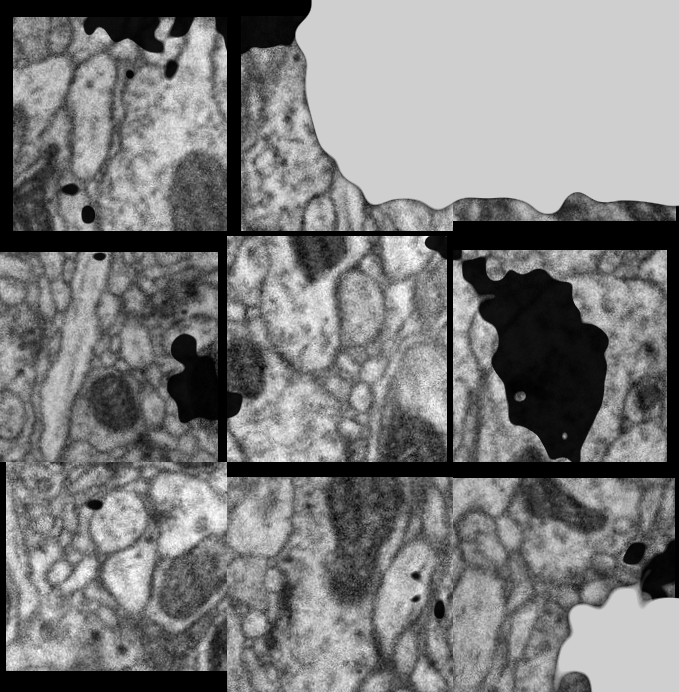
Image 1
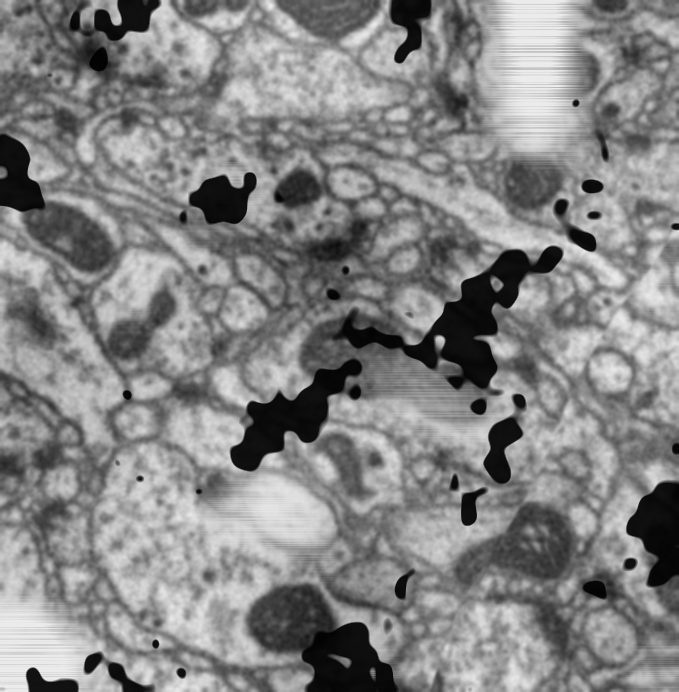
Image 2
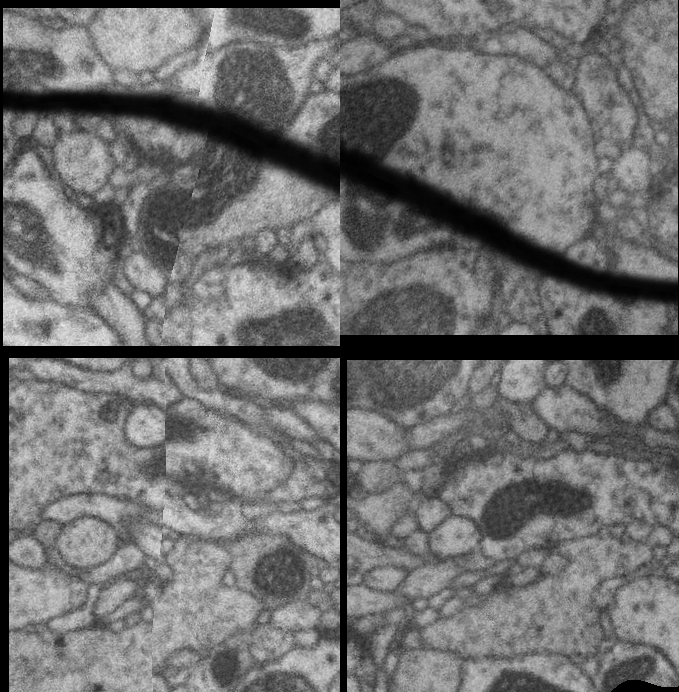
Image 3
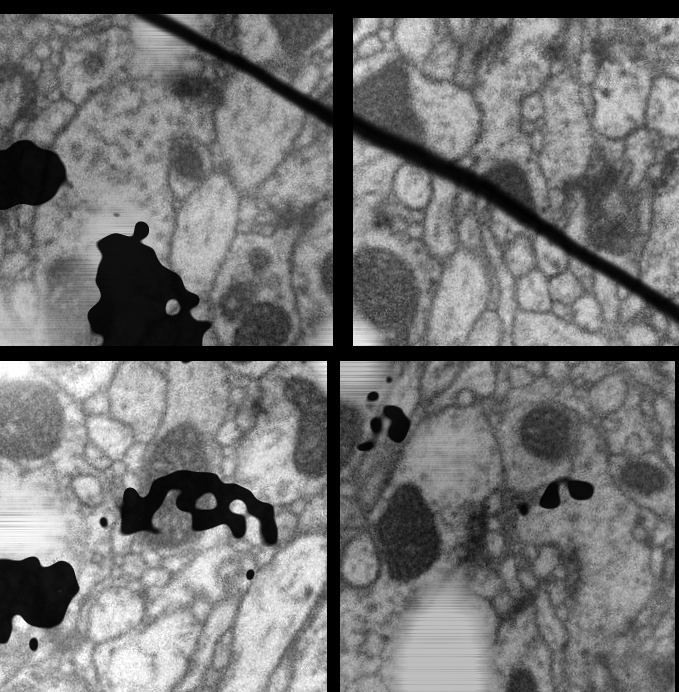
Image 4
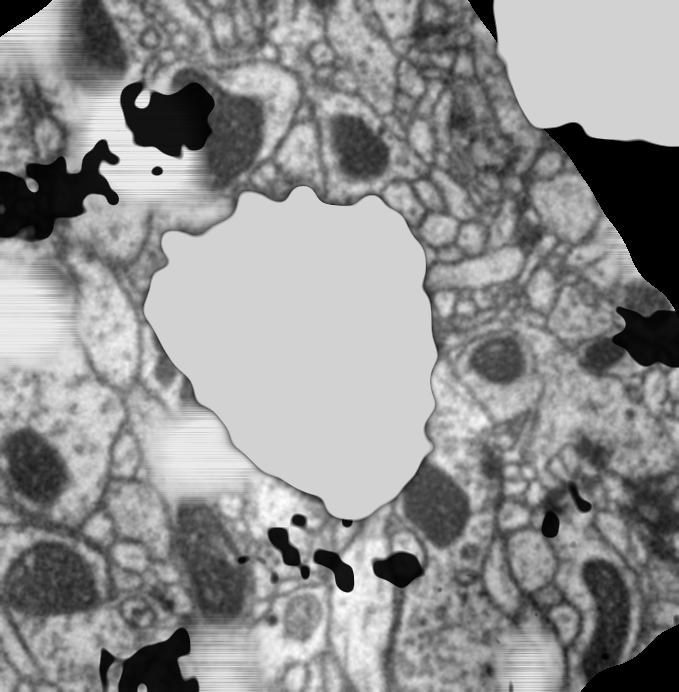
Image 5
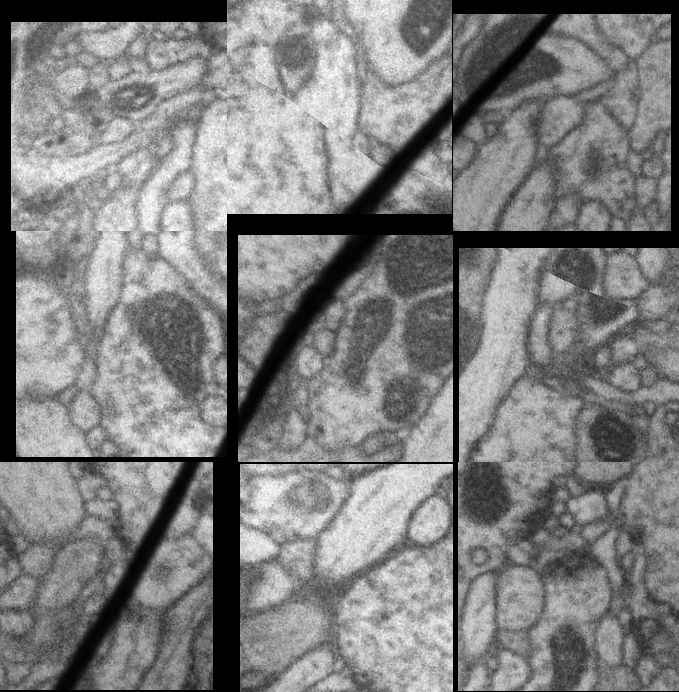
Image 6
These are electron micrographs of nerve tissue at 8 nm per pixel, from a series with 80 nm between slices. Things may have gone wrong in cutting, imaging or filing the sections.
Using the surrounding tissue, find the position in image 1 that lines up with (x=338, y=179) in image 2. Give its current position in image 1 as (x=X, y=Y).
(x=321, y=206)

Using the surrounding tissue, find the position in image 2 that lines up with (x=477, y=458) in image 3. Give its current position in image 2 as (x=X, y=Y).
(x=307, y=248)

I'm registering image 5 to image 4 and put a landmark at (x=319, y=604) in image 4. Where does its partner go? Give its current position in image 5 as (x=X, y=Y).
(x=396, y=601)

